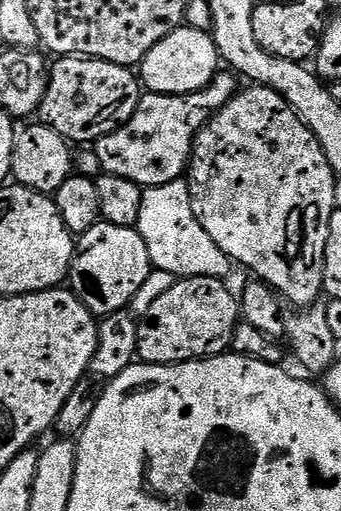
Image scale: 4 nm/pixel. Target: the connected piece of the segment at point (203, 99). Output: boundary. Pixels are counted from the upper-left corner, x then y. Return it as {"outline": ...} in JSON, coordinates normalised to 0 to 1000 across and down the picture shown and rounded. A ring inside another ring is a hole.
{"outline":[[[636,141],[601,174],[578,182],[487,186],[425,180],[375,241],[317,268],[279,278],[296,333],[358,350],[381,350],[416,366],[496,360],[531,352],[563,313],[575,262],[663,209],[698,180],[695,153],[677,141]]]}

